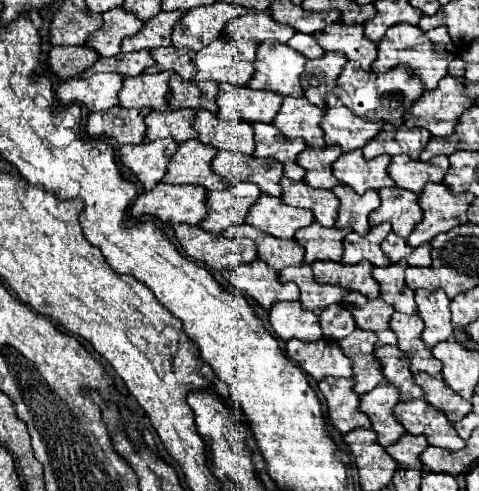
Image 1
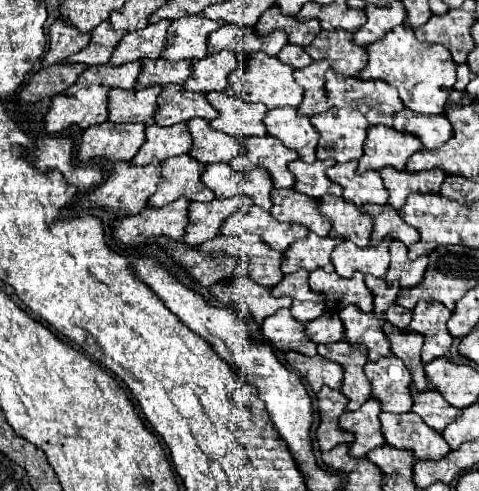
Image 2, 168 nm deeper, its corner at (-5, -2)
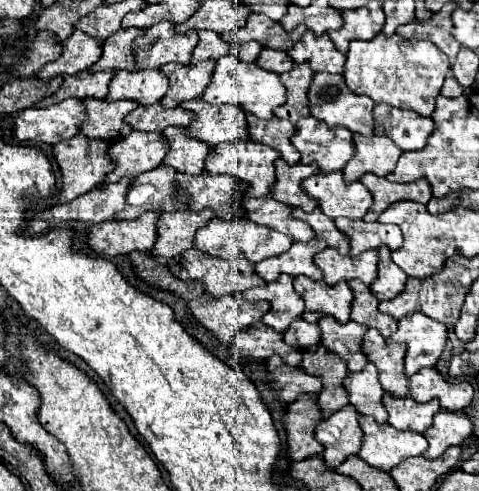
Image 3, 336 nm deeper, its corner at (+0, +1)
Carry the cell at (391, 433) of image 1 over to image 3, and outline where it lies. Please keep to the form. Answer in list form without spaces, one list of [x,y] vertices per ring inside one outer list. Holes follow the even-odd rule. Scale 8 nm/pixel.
[[[345,405],[329,419],[321,421],[315,429],[315,439],[323,445],[323,459],[327,467],[337,467],[349,455],[355,455],[361,447],[359,417]]]

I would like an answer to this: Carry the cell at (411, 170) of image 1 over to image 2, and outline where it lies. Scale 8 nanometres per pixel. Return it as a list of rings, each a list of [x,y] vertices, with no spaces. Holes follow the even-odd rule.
[[[382,168],[380,176],[390,192],[390,206],[402,208],[408,194],[412,192],[438,192],[446,174],[440,168],[426,170],[426,172],[408,172],[408,170],[396,170],[396,168]]]

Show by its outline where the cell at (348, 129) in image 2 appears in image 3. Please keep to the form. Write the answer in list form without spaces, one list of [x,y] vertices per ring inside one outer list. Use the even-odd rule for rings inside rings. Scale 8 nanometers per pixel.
[[[305,117],[301,121],[295,123],[295,135],[291,137],[291,143],[297,147],[297,151],[301,153],[301,163],[303,165],[311,165],[315,163],[319,167],[319,173],[333,173],[333,171],[341,171],[349,157],[353,155],[353,141],[347,129],[329,129],[325,123],[317,121],[315,117]]]

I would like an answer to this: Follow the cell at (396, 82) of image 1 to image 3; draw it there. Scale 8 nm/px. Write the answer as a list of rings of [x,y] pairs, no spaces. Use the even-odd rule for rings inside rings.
[[[315,73],[313,83],[309,87],[309,113],[327,123],[329,127],[345,127],[351,133],[359,135],[373,135],[373,101],[363,95],[353,95],[349,87],[345,85],[343,75],[333,75],[333,73]]]

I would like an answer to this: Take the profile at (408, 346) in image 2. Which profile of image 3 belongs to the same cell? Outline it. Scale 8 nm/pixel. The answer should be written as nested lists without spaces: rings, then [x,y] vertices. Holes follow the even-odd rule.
[[[367,329],[361,341],[361,351],[367,355],[369,363],[377,367],[379,383],[385,393],[391,393],[393,397],[407,397],[405,385],[409,385],[409,379],[403,373],[403,345],[387,345],[381,333],[377,329]]]

